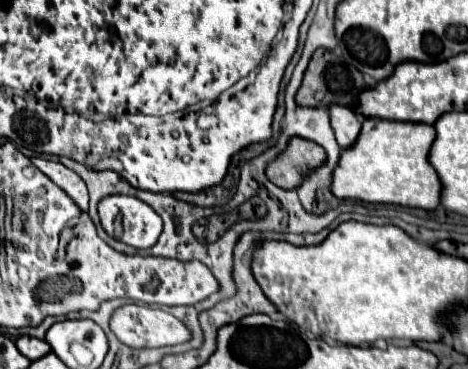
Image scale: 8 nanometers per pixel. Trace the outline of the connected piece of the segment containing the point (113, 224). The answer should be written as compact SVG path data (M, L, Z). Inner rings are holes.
M104 197L98 205L98 213L108 235L136 249L152 247L162 233L162 219L158 213L136 197Z

